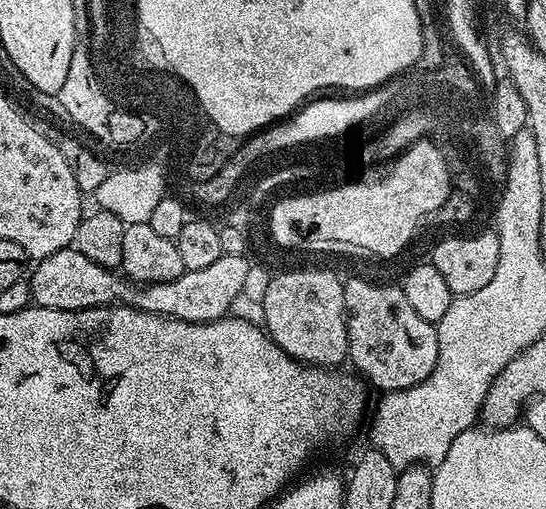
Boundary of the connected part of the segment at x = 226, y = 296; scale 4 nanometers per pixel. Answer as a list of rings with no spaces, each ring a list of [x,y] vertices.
[[[72,245],[37,260],[28,275],[30,297],[33,306],[60,309],[61,311],[87,311],[90,307],[125,304],[153,315],[166,315],[189,323],[207,323],[230,315],[232,300],[242,294],[244,277],[251,260],[246,255],[232,257],[222,254],[212,265],[195,271],[183,270],[180,277],[167,283],[135,285],[127,281],[117,270],[88,261]]]

